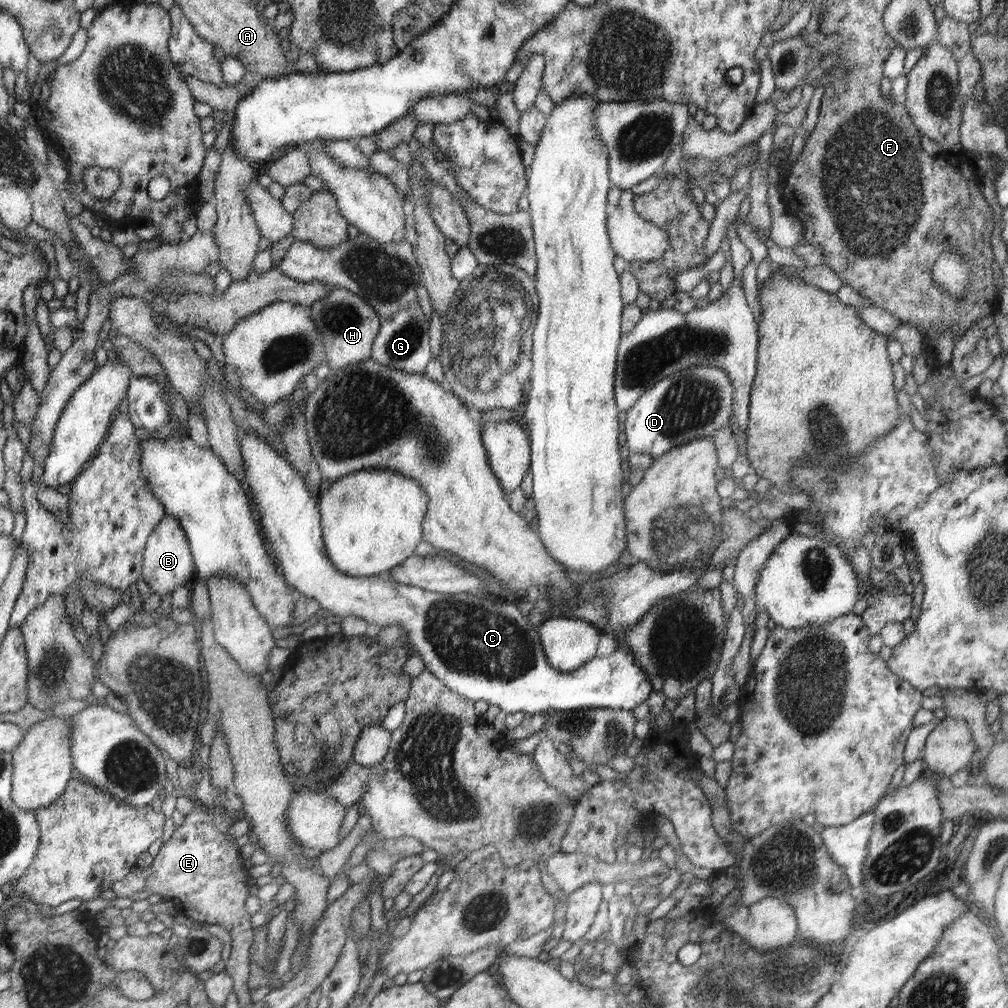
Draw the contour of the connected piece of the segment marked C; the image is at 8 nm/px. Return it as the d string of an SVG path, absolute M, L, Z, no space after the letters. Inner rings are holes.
M238 426L238 442L241 446L245 477L248 481L250 495L253 494L254 508L258 510L261 531L272 549L284 575L286 583L294 588L297 595L316 601L320 608L326 609L334 617L355 616L366 620L367 624L376 624L385 631L390 625L401 626L413 650L412 654L420 656L426 669L436 675L450 690L457 691L462 698L478 702L484 700L489 705L498 706L508 714L524 712L526 715L543 713L559 709L575 708L616 708L633 710L646 702L652 683L636 663L633 653L627 646L617 646L610 654L591 658L585 666L570 673L556 671L548 663L541 648L539 632L524 618L524 614L514 604L496 604L488 602L483 595L440 594L422 590L421 587L402 585L388 578L387 574L374 577L356 578L338 571L325 549L324 532L321 528L320 502L318 496L308 490L302 475L287 461L286 455L278 454L260 434Z

